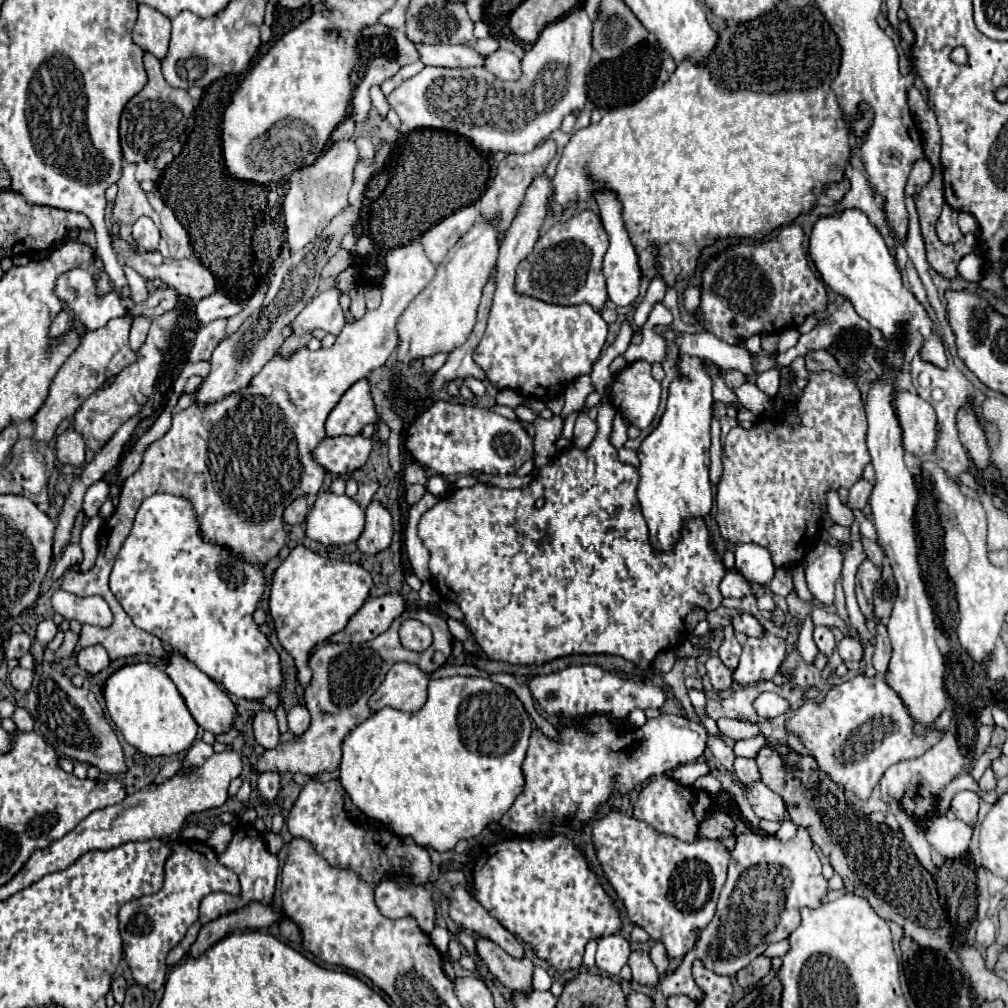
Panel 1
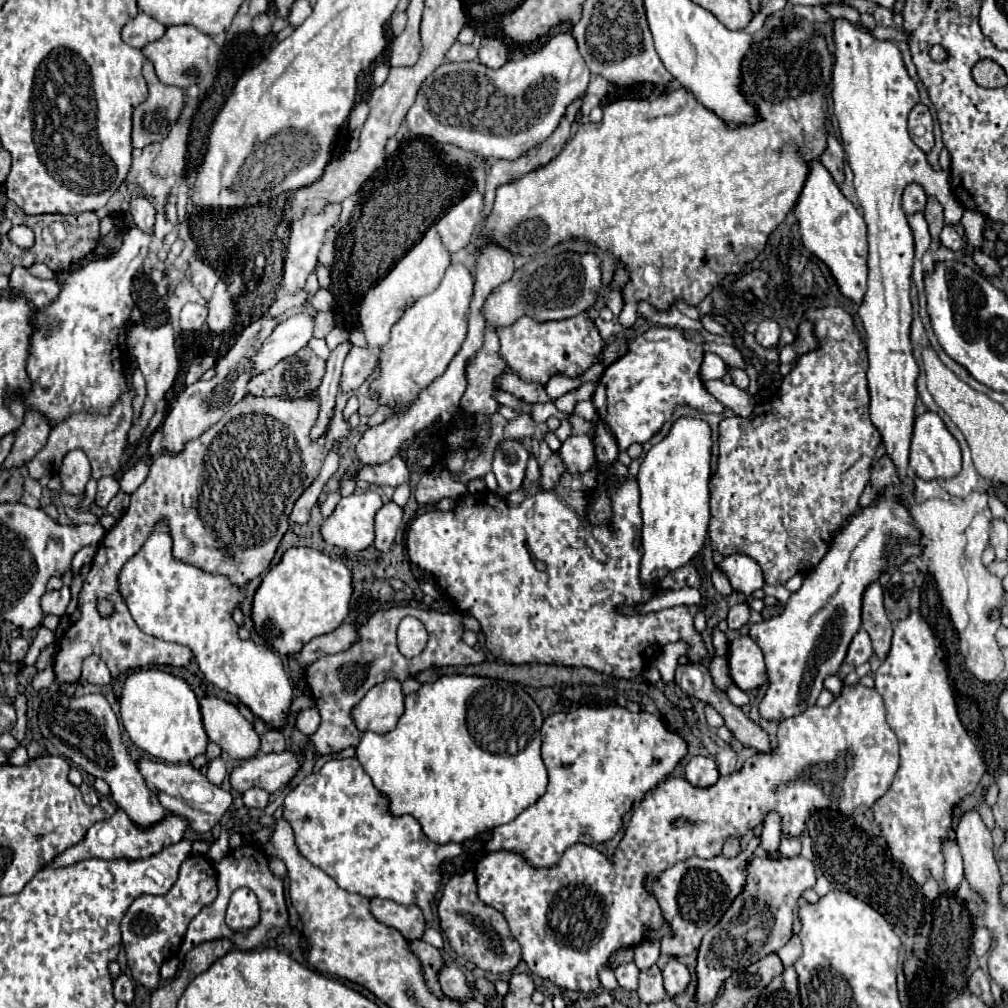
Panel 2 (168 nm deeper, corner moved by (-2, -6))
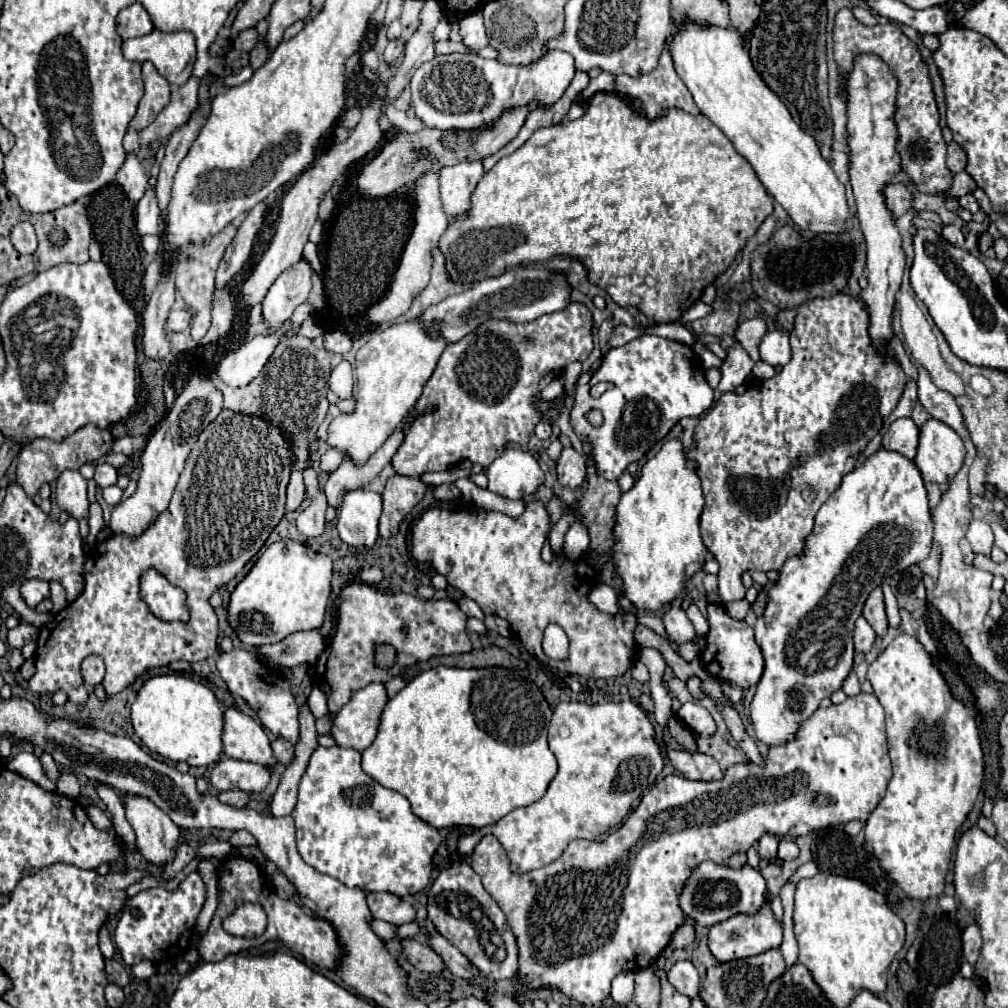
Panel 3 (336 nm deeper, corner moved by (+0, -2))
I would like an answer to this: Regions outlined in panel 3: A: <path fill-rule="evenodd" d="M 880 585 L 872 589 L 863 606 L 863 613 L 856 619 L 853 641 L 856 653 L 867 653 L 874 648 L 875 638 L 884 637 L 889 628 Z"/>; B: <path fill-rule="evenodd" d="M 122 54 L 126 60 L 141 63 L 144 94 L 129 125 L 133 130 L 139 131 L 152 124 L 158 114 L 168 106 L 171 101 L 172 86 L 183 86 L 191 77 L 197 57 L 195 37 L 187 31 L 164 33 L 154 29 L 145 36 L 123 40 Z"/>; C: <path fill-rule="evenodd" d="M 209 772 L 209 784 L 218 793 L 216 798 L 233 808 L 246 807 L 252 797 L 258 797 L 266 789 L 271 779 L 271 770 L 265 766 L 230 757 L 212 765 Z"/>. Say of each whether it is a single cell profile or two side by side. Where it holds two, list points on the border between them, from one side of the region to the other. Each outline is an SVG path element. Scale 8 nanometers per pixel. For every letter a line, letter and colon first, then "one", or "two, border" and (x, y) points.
A: two, border (860, 615), (869, 625), (877, 635)
B: two, border (141, 63), (148, 60), (172, 85)
C: two, border (217, 791), (238, 788), (247, 791), (252, 796)

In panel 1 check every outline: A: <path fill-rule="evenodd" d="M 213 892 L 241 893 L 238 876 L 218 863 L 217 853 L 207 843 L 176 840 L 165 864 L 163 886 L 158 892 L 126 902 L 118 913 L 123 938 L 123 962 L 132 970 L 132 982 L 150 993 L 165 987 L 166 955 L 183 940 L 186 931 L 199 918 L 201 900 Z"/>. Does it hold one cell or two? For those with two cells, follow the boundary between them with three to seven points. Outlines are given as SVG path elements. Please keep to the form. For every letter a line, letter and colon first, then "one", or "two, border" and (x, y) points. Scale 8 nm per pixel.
A: one

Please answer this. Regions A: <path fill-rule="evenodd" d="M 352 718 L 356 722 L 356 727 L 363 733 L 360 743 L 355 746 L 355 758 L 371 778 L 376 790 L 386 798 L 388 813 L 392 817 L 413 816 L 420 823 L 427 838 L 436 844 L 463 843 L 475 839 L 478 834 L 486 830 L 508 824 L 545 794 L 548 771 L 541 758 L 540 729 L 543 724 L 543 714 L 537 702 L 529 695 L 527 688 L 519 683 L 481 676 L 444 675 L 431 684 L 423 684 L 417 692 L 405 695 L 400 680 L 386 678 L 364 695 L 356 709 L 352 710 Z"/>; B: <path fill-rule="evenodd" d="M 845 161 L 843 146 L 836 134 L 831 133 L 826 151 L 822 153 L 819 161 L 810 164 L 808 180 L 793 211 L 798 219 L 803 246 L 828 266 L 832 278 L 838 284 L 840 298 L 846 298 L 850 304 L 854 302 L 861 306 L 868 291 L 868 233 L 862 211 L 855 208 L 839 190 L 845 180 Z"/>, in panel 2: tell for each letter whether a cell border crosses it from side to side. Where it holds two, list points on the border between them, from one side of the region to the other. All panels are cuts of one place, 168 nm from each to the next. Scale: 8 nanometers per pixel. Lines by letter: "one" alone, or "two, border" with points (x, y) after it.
A: two, border (405, 695), (403, 712), (394, 727), (383, 733), (370, 730), (362, 732)
B: two, border (819, 160), (833, 181), (839, 186)

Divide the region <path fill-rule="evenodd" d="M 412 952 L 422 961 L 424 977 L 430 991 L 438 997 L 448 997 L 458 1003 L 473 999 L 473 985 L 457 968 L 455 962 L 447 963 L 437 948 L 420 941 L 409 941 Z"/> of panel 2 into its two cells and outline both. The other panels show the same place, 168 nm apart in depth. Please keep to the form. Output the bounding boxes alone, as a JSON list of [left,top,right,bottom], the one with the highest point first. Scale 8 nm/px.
[[409,941,446,997],[439,962,473,1003]]

